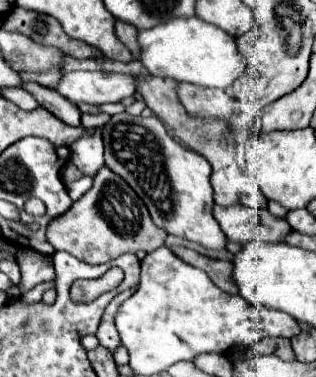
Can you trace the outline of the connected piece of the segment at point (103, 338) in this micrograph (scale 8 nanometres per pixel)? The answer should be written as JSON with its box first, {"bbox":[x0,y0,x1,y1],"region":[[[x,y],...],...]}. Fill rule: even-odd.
{"bbox":[97,291,133,353],"region":[[[123,291],[123,293],[119,293],[119,295],[107,305],[107,309],[105,309],[105,313],[103,313],[103,319],[101,319],[101,325],[99,325],[99,329],[97,329],[97,339],[99,339],[99,343],[101,343],[107,351],[111,351],[111,353],[115,353],[115,351],[119,349],[119,345],[121,345],[121,339],[119,339],[119,335],[117,335],[117,327],[115,327],[115,323],[113,323],[115,315],[117,315],[117,307],[121,307],[121,303],[123,303],[125,299],[129,299],[131,295],[133,295],[133,291]]]}

